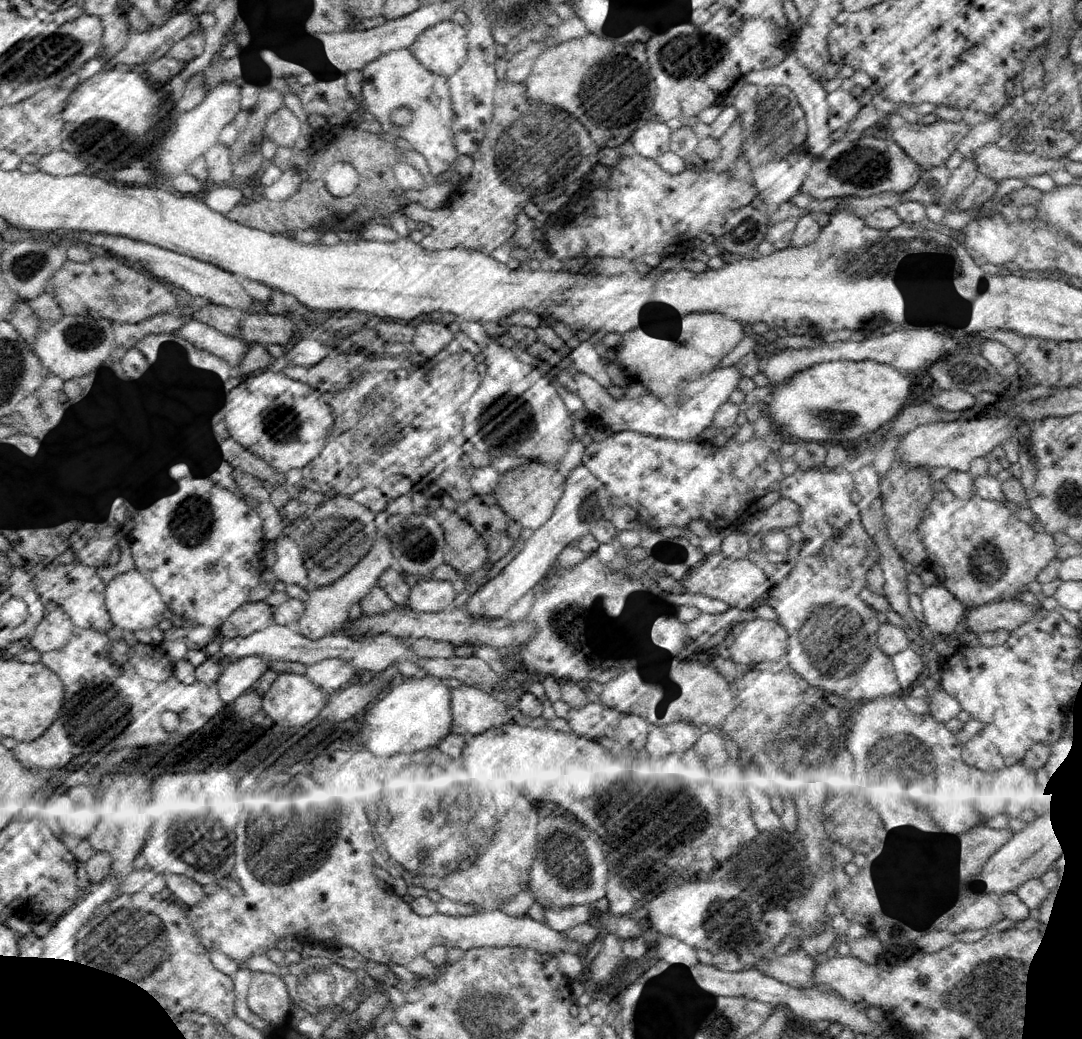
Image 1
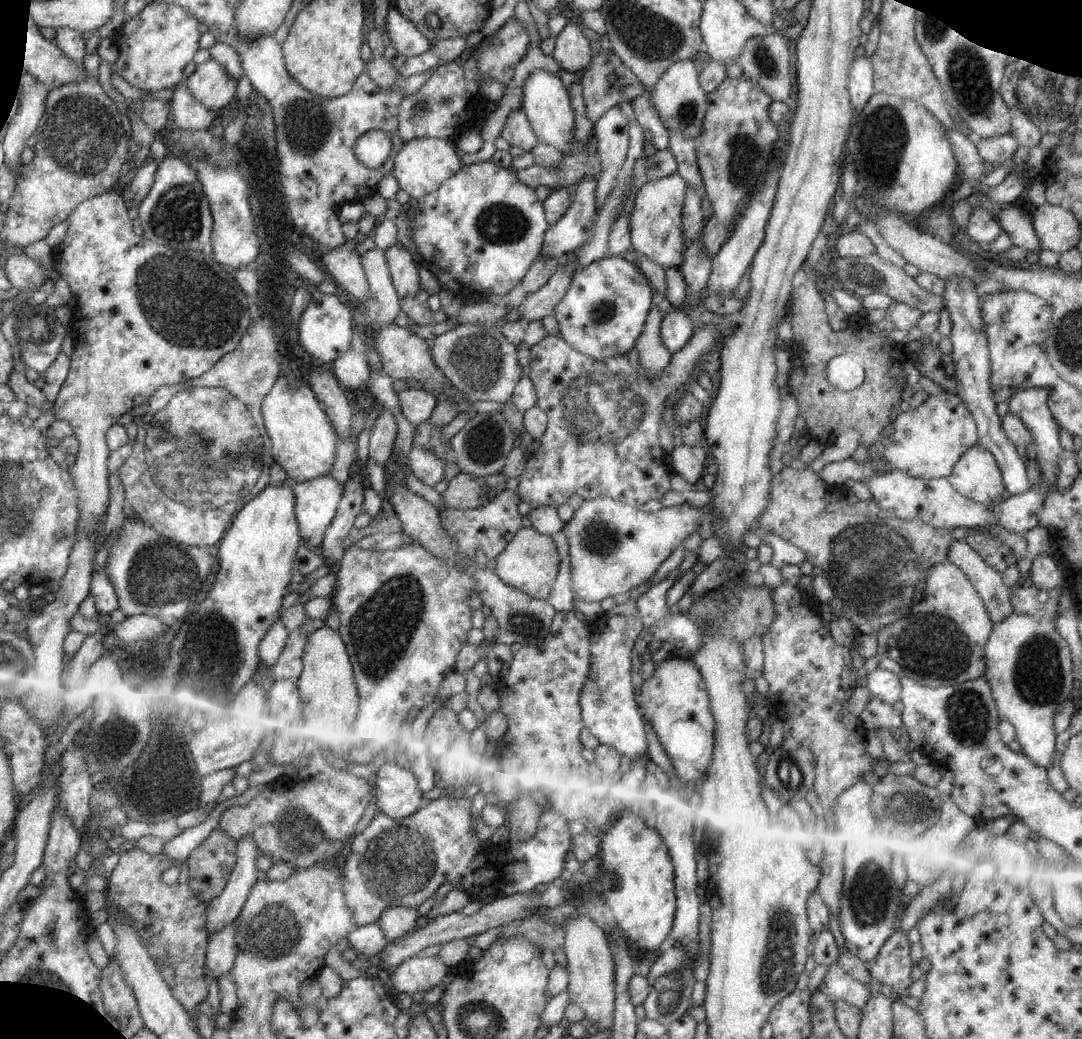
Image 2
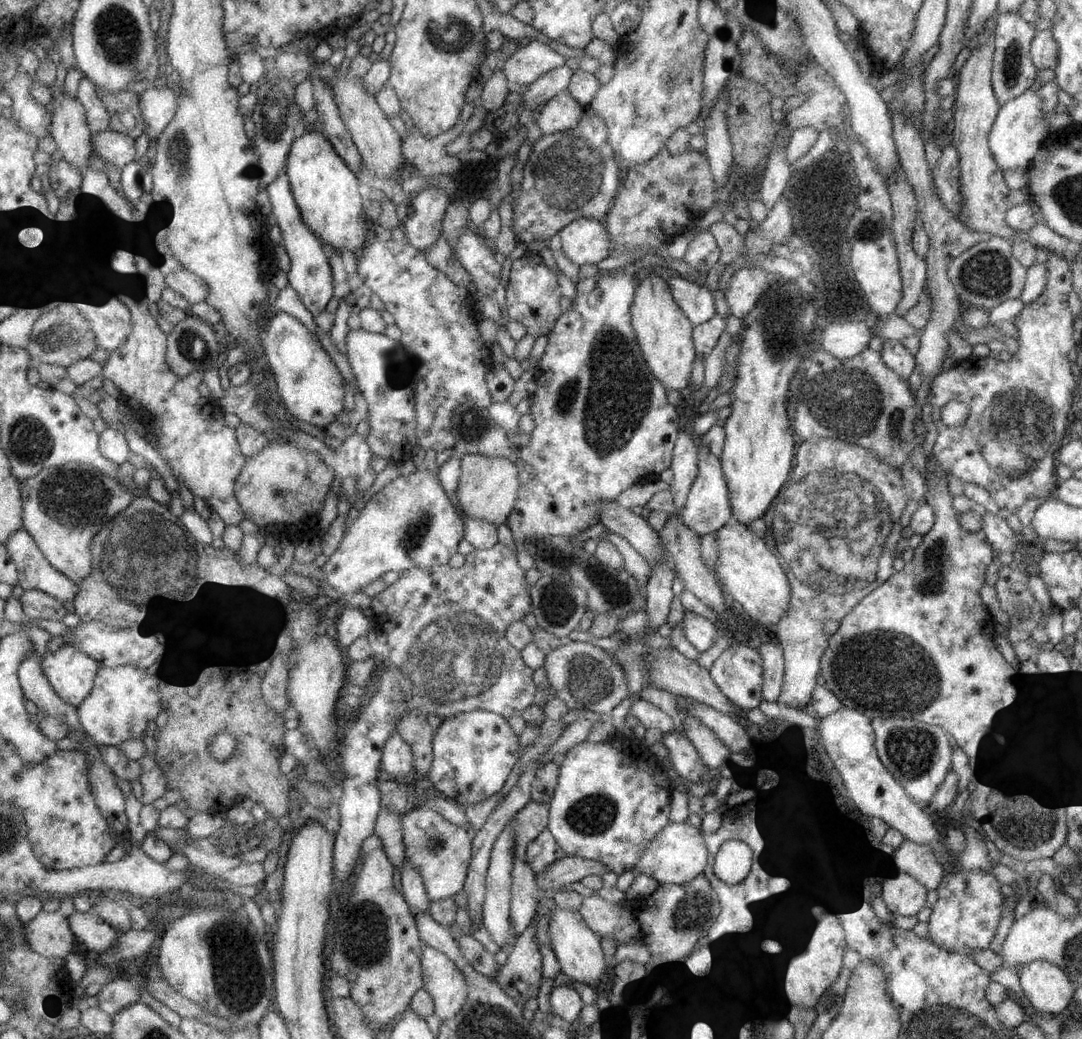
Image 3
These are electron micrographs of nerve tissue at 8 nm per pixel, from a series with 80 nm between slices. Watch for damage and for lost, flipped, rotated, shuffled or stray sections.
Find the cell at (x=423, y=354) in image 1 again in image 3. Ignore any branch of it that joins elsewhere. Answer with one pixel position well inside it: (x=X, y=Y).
(x=351, y=625)

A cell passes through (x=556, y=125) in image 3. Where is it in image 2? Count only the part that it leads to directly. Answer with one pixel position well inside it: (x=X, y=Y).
(x=394, y=923)

